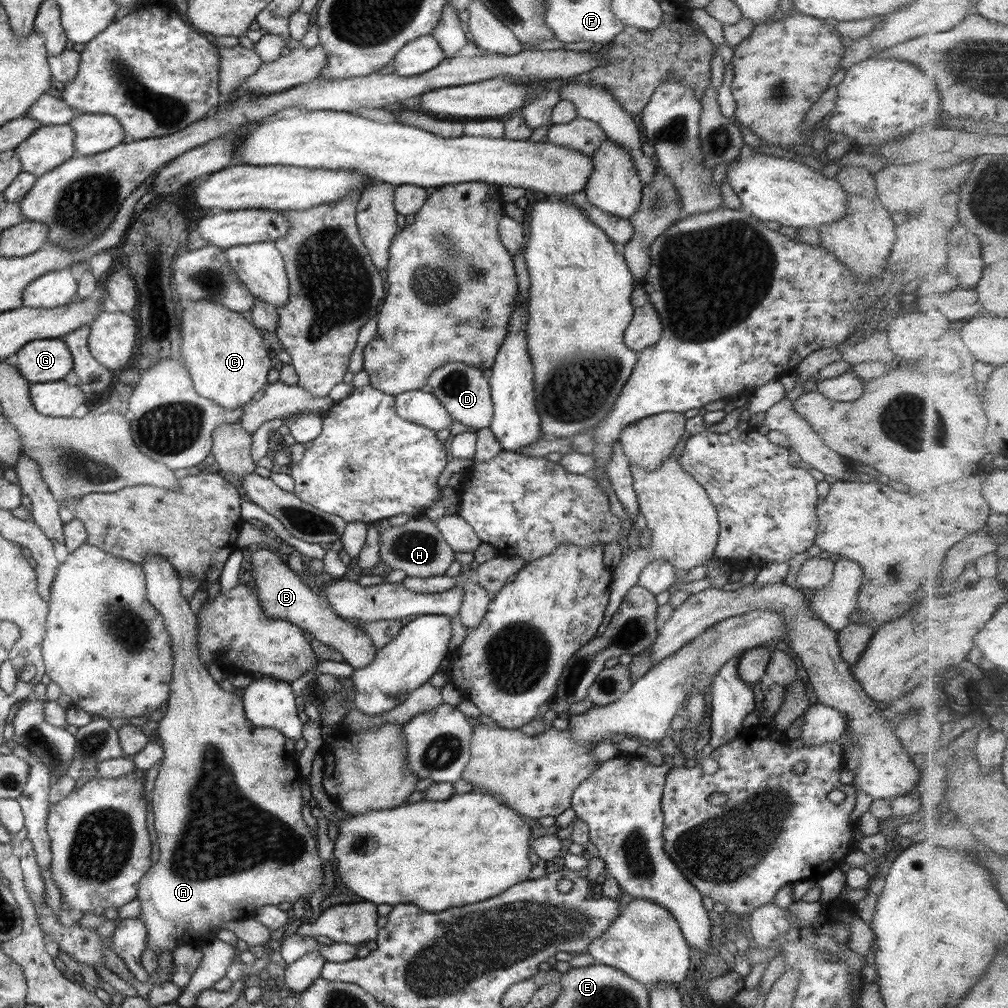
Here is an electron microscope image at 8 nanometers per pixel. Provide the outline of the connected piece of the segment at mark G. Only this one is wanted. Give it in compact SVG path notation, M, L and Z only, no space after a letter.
M61 338L33 340L23 346L12 361L31 383L62 380L74 368L73 356Z

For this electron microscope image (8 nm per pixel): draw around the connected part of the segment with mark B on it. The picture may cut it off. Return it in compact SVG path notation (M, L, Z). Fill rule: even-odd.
M258 549L252 554L251 564L254 588L258 592L260 608L266 616L274 617L274 620L286 620L302 631L314 635L322 644L340 652L346 664L350 664L354 669L372 664L378 651L372 640L360 628L340 618L338 613L327 605L324 597L315 594L315 591L289 568L287 561L278 558L268 549Z

